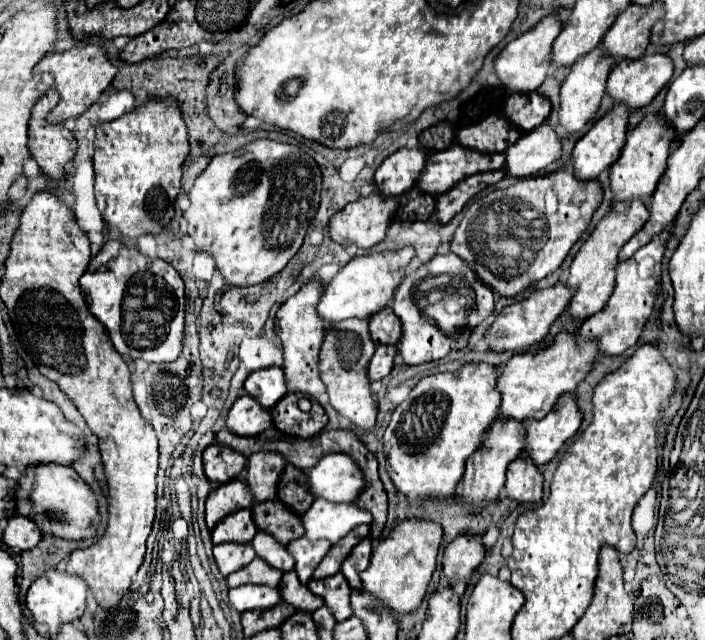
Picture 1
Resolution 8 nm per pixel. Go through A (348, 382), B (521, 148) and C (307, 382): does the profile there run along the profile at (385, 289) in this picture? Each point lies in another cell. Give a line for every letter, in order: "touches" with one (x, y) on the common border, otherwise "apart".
A: touches (349, 318)
B: apart
C: touches (316, 308)

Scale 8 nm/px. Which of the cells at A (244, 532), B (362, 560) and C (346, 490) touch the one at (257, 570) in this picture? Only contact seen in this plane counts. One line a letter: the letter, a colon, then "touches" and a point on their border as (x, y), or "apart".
A: apart
B: apart
C: apart

